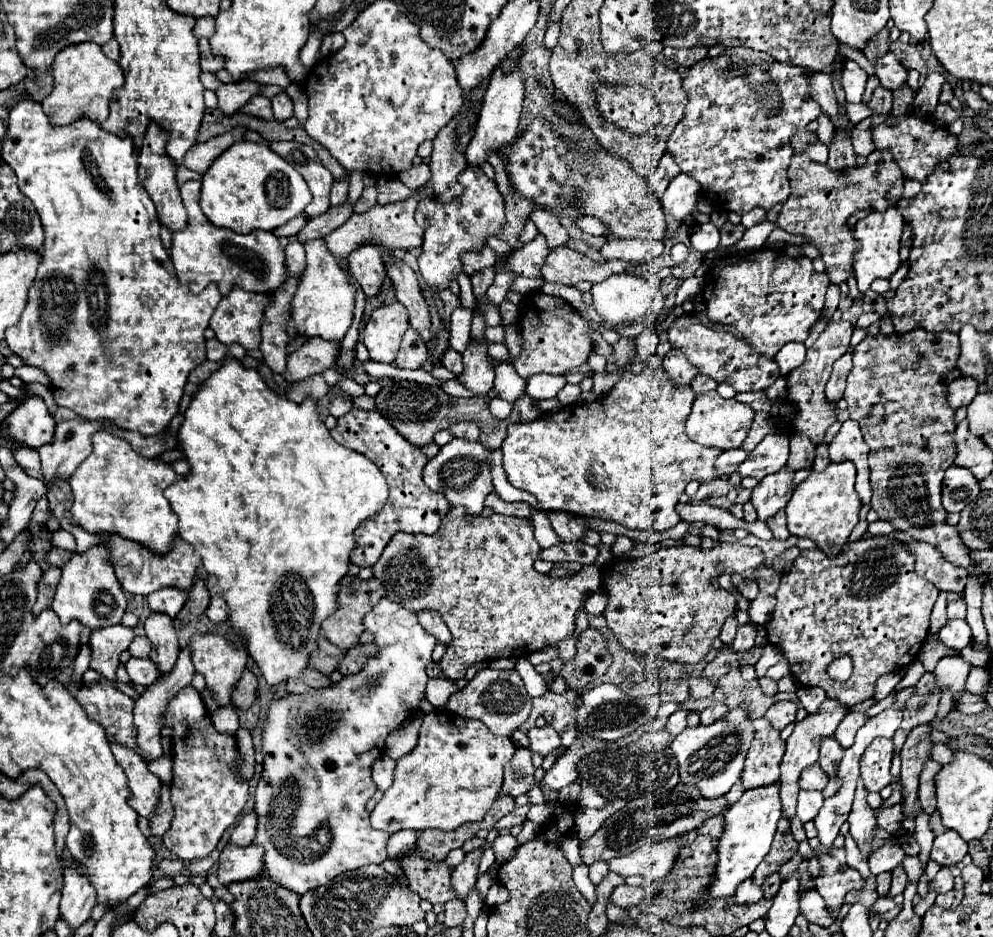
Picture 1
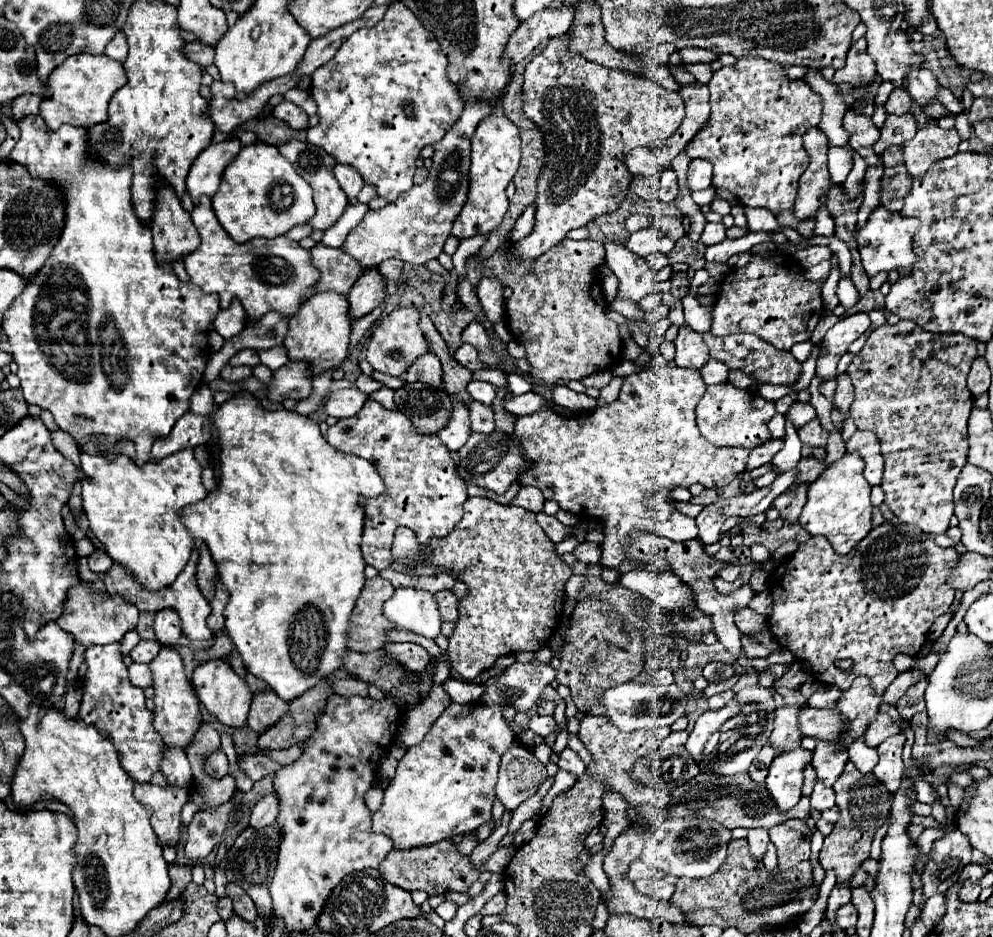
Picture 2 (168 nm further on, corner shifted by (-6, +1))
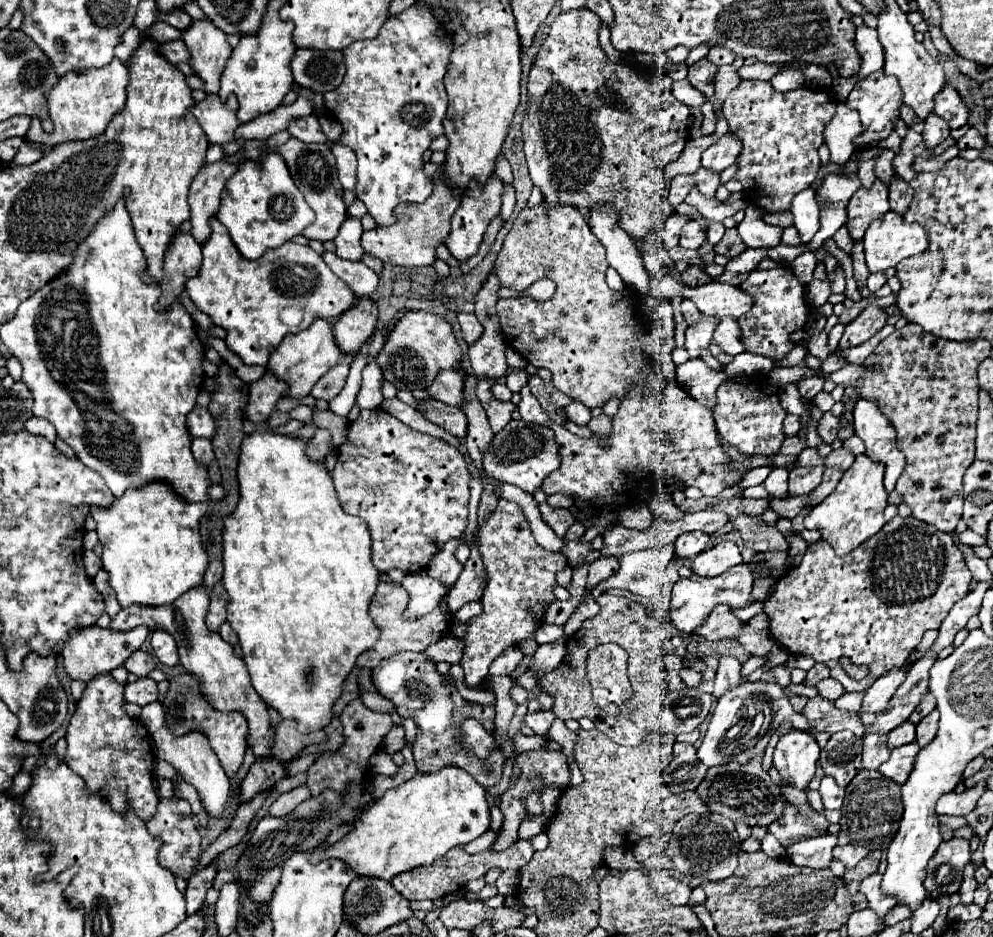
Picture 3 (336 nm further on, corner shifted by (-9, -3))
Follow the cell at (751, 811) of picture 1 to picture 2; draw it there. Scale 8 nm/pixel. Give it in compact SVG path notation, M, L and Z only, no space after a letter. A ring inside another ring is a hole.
M801 746L775 756L765 784L781 812L791 810L801 800L803 770L807 768L807 764L811 764L811 760L813 760L813 750Z

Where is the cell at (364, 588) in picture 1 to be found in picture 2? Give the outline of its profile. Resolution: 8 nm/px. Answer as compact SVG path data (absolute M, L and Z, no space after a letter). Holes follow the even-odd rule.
M375 576L365 582L365 588L351 614L351 636L347 640L349 650L373 652L387 644L387 632L397 630L393 622L383 616L383 604L391 598L395 588L389 580Z

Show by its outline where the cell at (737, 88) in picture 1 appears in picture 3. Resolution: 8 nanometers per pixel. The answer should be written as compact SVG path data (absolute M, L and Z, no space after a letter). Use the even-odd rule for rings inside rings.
M740 80L724 100L722 114L728 120L730 134L742 142L734 180L744 186L744 194L760 210L790 210L792 198L810 188L820 170L818 148L822 146L822 130L830 114L834 114L834 96L812 88L782 94L776 92L770 82Z

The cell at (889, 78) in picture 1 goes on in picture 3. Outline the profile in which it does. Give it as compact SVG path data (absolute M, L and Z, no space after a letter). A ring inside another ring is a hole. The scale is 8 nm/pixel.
M946 84L934 96L934 112L940 118L944 118L950 124L950 128L960 128L968 122L968 108L950 84Z

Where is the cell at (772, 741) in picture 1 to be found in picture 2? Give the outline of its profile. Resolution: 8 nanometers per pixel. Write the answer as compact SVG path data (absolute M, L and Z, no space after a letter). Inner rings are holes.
M791 704L791 706L781 706L775 712L775 722L773 722L773 732L771 732L771 742L775 752L783 750L793 750L793 736L799 736L799 710L807 704Z

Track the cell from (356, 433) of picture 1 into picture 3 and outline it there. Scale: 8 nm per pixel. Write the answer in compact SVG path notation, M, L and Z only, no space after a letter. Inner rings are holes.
M374 408L374 410L362 410L360 416L348 424L346 442L340 444L336 450L338 450L338 458L336 458L336 466L334 466L332 478L334 478L334 486L336 486L336 492L338 492L338 498L340 498L344 510L346 510L348 514L354 514L354 516L362 518L362 520L368 524L368 530L370 530L370 536L372 536L372 564L376 566L378 572L388 572L388 570L392 570L392 568L398 568L398 570L402 570L404 574L422 572L422 570L428 568L432 556L434 556L436 552L440 552L442 546L444 546L448 540L460 538L462 532L466 530L466 526L468 526L468 500L470 500L468 468L466 468L466 462L464 462L462 454L460 454L452 444L448 444L446 440L436 438L436 436L430 436L430 434L416 432L416 430L412 430L410 426L406 426L404 422L400 422L398 418L394 418L392 414L388 414L386 410Z

